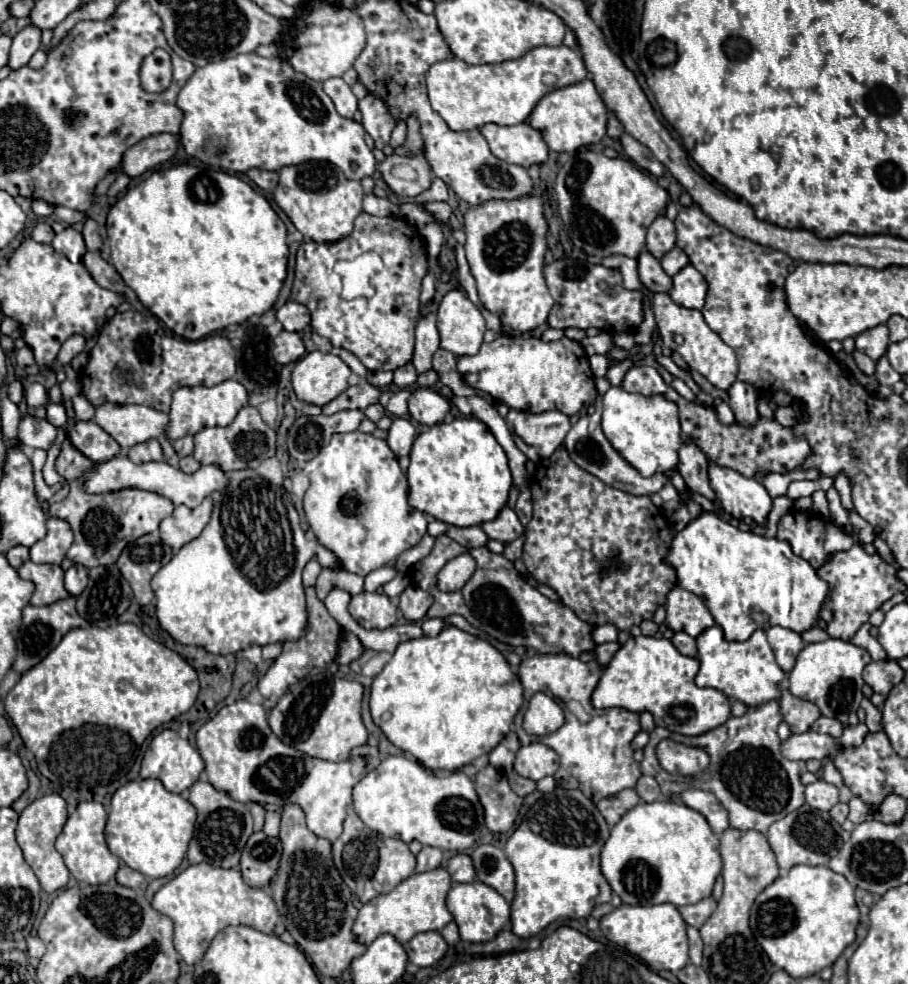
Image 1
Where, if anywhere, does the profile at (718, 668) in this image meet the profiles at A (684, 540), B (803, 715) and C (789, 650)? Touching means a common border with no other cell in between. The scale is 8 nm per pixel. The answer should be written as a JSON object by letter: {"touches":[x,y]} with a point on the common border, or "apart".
{"A":{"touches":[733,640]},"B":{"touches":[780,690]},"C":{"touches":[773,653]}}

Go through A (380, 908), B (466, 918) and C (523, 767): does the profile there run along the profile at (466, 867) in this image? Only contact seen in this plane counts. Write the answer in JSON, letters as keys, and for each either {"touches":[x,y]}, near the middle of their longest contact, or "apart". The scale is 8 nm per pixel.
{"A":{"touches":[448,873]},"B":{"touches":[463,882]},"C":"apart"}

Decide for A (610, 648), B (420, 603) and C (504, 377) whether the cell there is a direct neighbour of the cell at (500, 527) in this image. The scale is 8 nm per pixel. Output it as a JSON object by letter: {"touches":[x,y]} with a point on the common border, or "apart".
{"A":"apart","B":"apart","C":"apart"}

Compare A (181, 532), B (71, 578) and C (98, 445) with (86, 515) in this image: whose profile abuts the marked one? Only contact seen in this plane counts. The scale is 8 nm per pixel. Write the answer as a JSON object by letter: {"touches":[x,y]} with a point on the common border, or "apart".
{"A":{"touches":[165,517]},"B":{"touches":[81,564]},"C":{"touches":[79,451]}}

